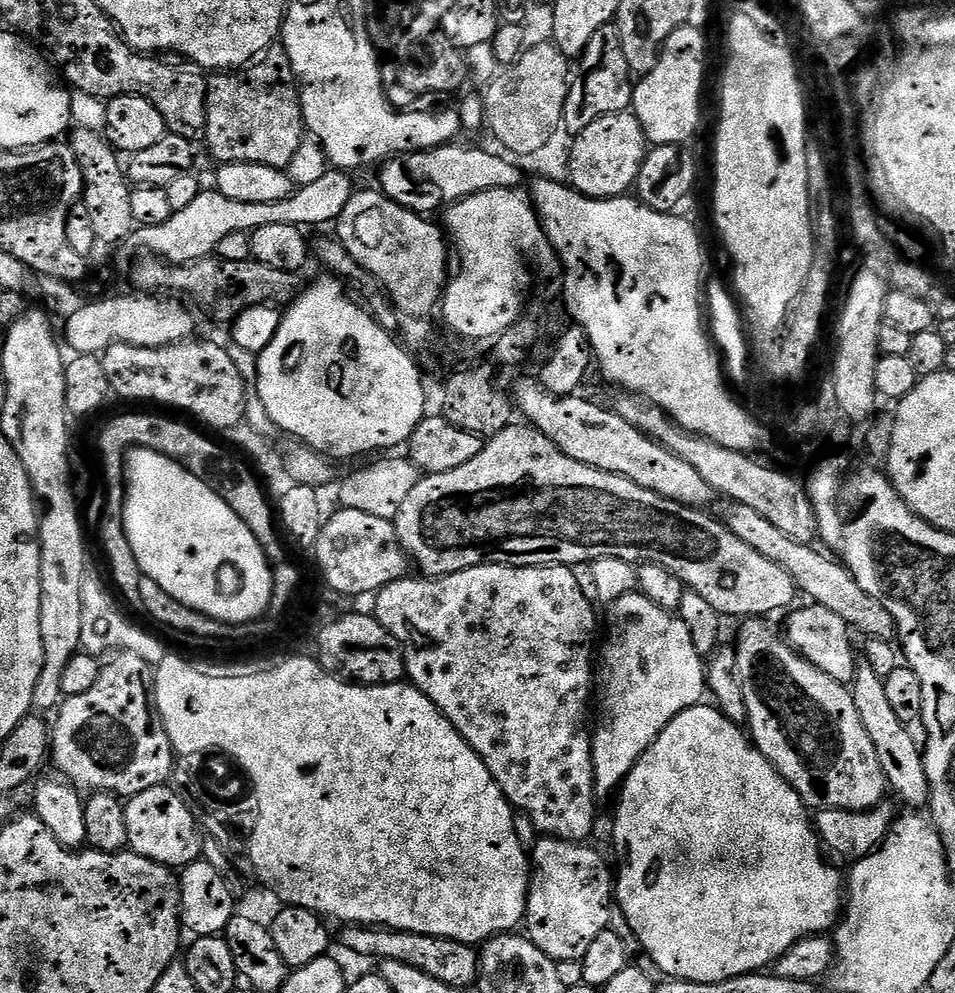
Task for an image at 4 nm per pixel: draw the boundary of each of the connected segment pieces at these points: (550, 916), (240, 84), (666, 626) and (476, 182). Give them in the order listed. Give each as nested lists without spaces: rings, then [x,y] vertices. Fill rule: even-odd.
[[[555,836],[537,839],[530,850],[531,876],[528,886],[526,935],[554,961],[581,961],[598,934],[609,931],[614,908],[614,872],[584,842]]]
[[[283,43],[271,44],[251,64],[239,70],[224,70],[213,76],[216,77],[208,80],[206,126],[202,137],[203,143],[208,143],[207,155],[220,164],[250,162],[286,170],[298,152],[298,146],[306,139],[306,129],[300,105],[300,89],[290,66],[290,54],[286,54]]]
[[[639,591],[626,594],[622,598],[615,600],[607,609],[608,611],[608,637],[604,640],[604,649],[598,652],[598,671],[594,676],[594,700],[600,703],[600,721],[595,721],[594,731],[592,732],[592,761],[594,762],[594,786],[596,787],[597,797],[604,798],[617,791],[623,785],[624,779],[630,774],[630,770],[646,754],[646,750],[666,730],[666,726],[678,714],[682,714],[686,709],[693,708],[696,704],[701,703],[706,696],[706,664],[698,654],[694,642],[690,638],[690,630],[681,622],[679,615],[662,610],[650,602],[650,598],[641,596]]]
[[[449,142],[427,150],[401,152],[383,161],[379,169],[378,188],[401,208],[425,218],[431,217],[431,212],[439,213],[445,206],[456,204],[479,192],[499,188],[519,189],[524,180],[519,166],[511,164],[507,155],[496,152],[487,152],[484,148],[463,148],[460,142]]]

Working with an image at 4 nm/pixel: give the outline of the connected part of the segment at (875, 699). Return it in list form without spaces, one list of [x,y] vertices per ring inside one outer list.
[[[860,662],[856,665],[856,676],[851,682],[850,691],[854,698],[854,706],[858,706],[858,718],[862,718],[862,726],[866,726],[866,734],[870,734],[870,742],[874,742],[874,750],[878,750],[878,762],[882,762],[884,777],[888,780],[889,789],[894,793],[897,792],[906,803],[909,809],[920,810],[928,802],[928,783],[926,782],[926,770],[924,769],[924,754],[918,740],[912,737],[913,729],[907,724],[903,724],[894,714],[890,707],[890,701],[886,698],[886,686],[884,677],[874,674],[866,662]]]

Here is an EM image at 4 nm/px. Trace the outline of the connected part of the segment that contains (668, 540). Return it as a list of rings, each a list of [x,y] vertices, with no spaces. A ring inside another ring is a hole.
[[[516,422],[506,430],[499,432],[497,436],[491,437],[485,443],[484,449],[478,454],[474,454],[474,458],[470,458],[470,462],[466,462],[466,466],[458,466],[458,470],[446,470],[442,474],[428,474],[421,478],[406,497],[402,508],[398,510],[394,523],[396,525],[396,538],[405,552],[408,553],[409,561],[414,562],[415,567],[417,564],[424,571],[421,573],[428,578],[449,576],[479,564],[505,564],[511,568],[543,568],[545,564],[577,566],[576,564],[584,563],[587,565],[598,558],[622,558],[637,566],[641,564],[666,566],[666,570],[673,572],[684,583],[687,591],[702,594],[702,598],[706,598],[706,602],[710,602],[710,606],[714,606],[714,610],[724,618],[728,618],[728,616],[764,618],[769,615],[767,612],[782,611],[781,613],[783,613],[785,610],[791,609],[797,603],[795,600],[796,596],[798,597],[798,589],[796,583],[790,578],[790,574],[786,574],[786,570],[782,570],[782,566],[774,566],[774,562],[762,558],[762,554],[758,554],[758,550],[750,550],[750,546],[746,546],[746,542],[742,542],[742,538],[734,538],[734,534],[723,522],[719,519],[711,520],[707,516],[708,514],[707,511],[690,508],[686,504],[679,504],[666,499],[665,496],[654,494],[624,476],[613,472],[603,472],[597,468],[586,466],[582,462],[574,462],[574,458],[562,454],[562,450],[558,450],[558,446],[554,446],[554,442],[550,442],[550,438],[546,438],[546,434],[542,434],[537,428],[531,427],[527,423]]]

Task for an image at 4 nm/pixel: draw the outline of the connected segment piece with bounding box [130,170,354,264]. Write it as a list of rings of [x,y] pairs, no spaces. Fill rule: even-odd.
[[[344,170],[326,171],[322,178],[310,182],[310,186],[297,187],[289,196],[282,198],[282,202],[233,202],[221,192],[201,190],[186,210],[173,212],[162,226],[137,227],[130,237],[130,244],[144,248],[140,250],[163,260],[165,264],[189,264],[209,259],[215,253],[218,242],[229,234],[251,234],[262,226],[292,225],[301,230],[320,228],[323,224],[332,226],[339,221],[354,191],[348,176],[351,175]]]

